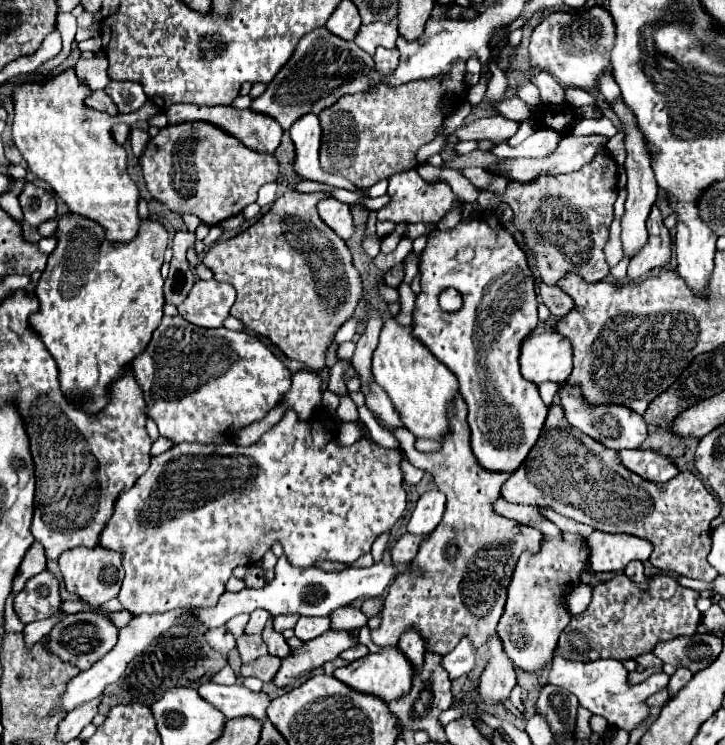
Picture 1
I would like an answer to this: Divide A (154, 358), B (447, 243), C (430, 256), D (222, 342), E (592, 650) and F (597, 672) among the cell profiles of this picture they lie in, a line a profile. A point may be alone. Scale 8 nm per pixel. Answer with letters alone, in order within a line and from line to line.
A D
B C
E
F

